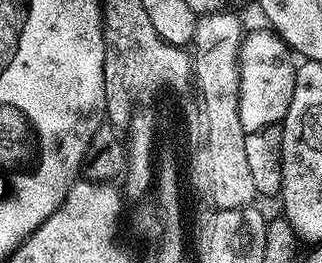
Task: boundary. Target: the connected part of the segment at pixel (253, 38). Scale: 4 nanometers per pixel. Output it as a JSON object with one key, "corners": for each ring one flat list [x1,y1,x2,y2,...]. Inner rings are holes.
{"corners":[[249,30,244,38,243,46,240,47,240,116,245,132,283,124,286,113,290,109,290,97,294,97,297,64,292,63,293,52,275,31,263,30]]}

